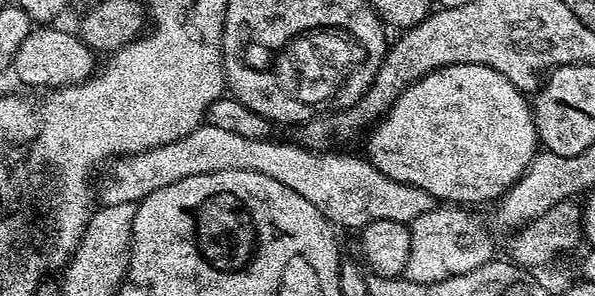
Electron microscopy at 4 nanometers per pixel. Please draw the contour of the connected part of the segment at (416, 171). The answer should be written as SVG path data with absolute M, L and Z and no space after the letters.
M455 64L440 68L436 72L426 74L422 79L415 80L407 90L392 103L392 109L386 113L379 125L371 129L368 140L367 159L371 160L375 168L380 168L382 174L394 178L394 182L402 182L410 186L418 186L418 190L426 190L438 202L447 202L452 206L465 206L464 204L484 204L495 202L520 180L520 177L528 171L530 162L538 151L538 141L536 139L536 124L532 121L532 109L530 100L523 96L518 89L512 85L513 81L509 77L498 74L498 70L478 66L477 64Z

